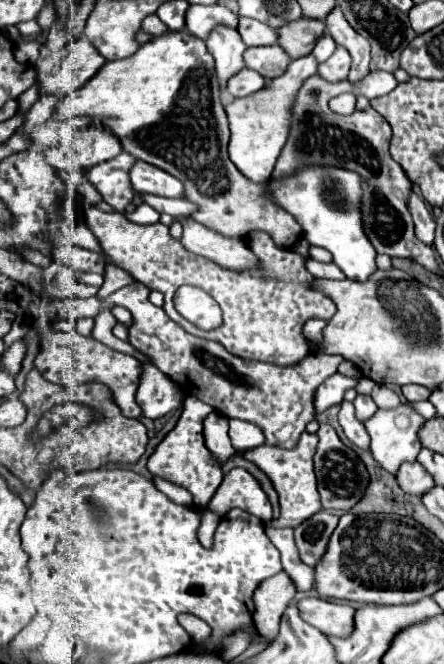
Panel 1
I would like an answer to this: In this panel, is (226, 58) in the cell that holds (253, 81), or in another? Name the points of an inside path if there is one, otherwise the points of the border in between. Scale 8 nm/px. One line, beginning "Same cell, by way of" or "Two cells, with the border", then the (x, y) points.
Two cells, with the border (225, 93), (227, 91), (227, 85), (229, 84), (229, 81), (233, 79), (235, 75), (238, 75), (238, 72), (241, 72), (245, 67)

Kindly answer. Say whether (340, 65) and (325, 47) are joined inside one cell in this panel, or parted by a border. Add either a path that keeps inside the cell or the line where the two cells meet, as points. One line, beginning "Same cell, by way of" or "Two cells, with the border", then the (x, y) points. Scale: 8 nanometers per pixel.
Two cells, with the border (317, 65), (326, 62), (326, 60), (328, 60), (328, 58), (330, 58), (330, 56), (332, 56), (332, 54), (336, 51), (337, 47)

